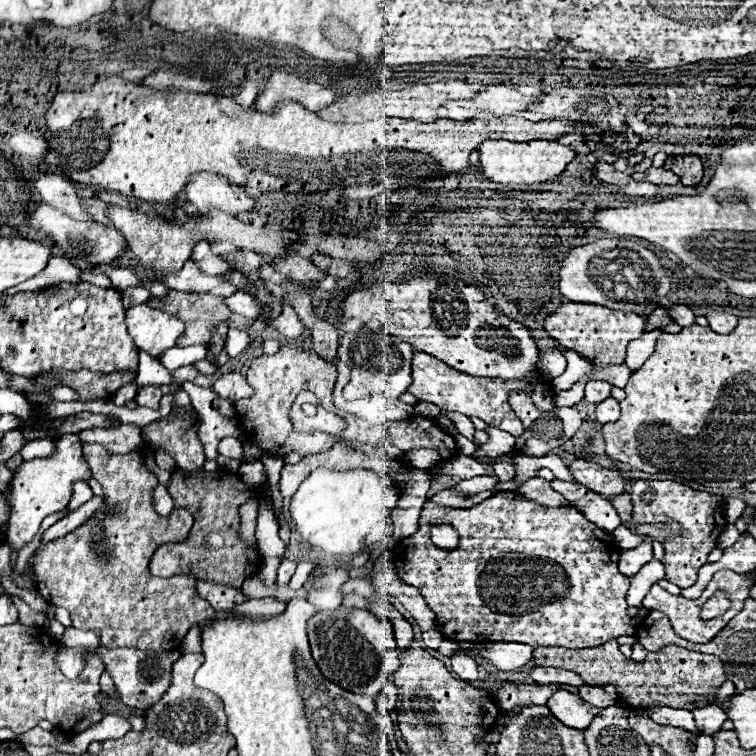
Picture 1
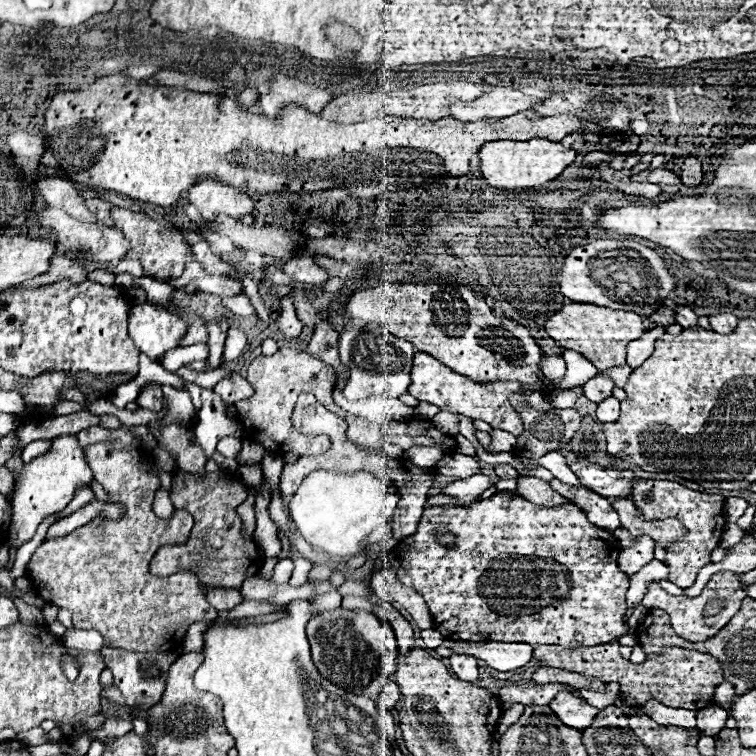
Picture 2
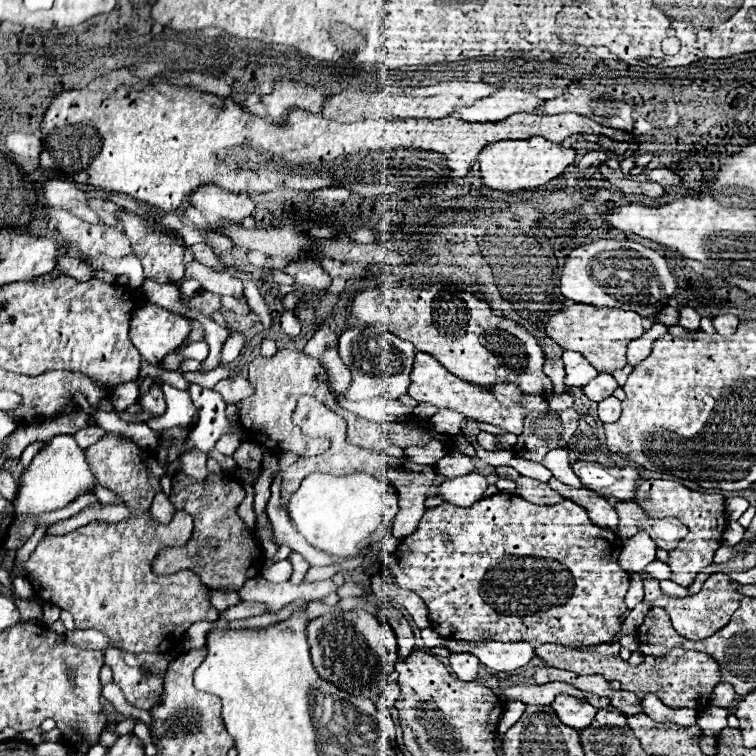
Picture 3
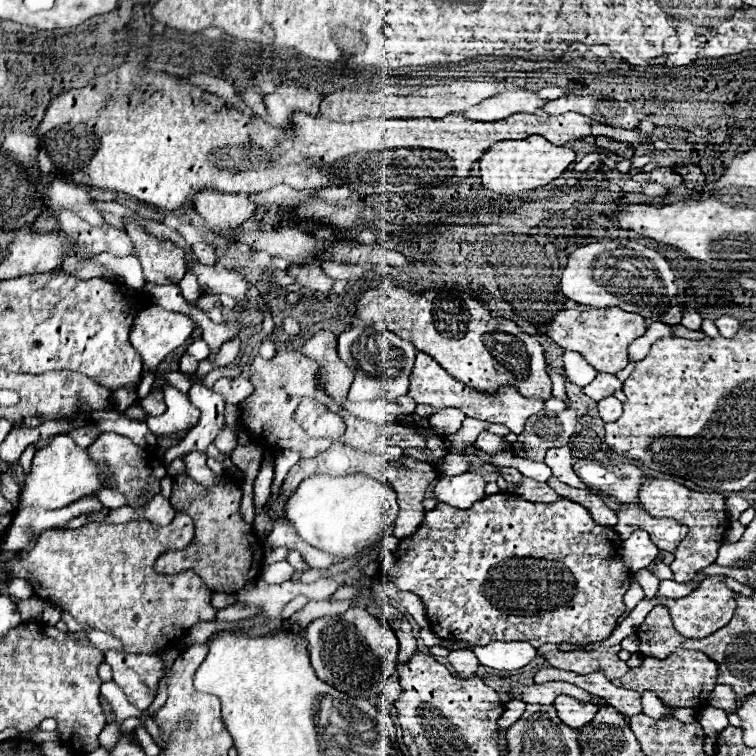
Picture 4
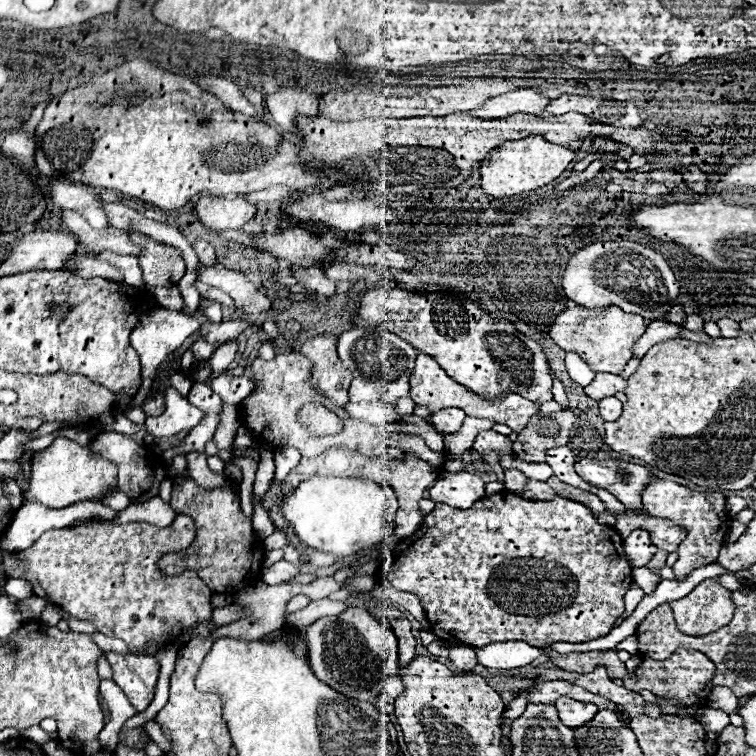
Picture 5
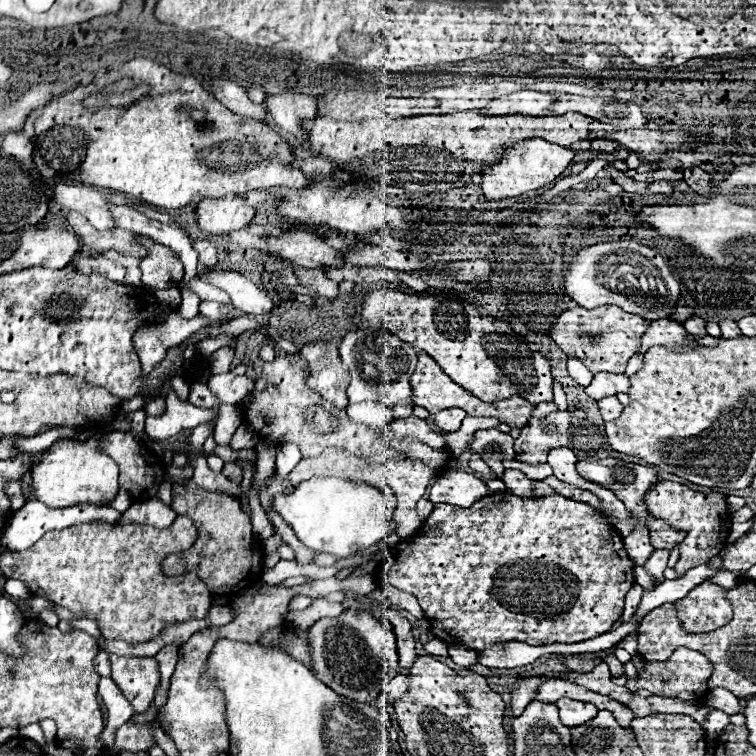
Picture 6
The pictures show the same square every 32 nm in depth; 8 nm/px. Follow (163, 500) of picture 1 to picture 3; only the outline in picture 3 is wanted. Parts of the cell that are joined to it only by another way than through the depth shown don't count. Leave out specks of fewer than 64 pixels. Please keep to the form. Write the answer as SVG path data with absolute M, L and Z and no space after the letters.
M158 492L156 498L153 499L152 506L150 506L150 514L154 516L154 520L166 524L172 520L174 512L176 512L176 508L168 500L168 496L164 492Z

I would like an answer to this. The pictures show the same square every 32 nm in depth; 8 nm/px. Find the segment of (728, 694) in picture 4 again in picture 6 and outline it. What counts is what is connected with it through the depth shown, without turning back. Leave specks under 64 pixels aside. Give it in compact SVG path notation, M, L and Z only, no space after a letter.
M712 688L710 696L706 696L706 706L720 708L726 714L738 714L740 712L740 698L736 698L726 688Z

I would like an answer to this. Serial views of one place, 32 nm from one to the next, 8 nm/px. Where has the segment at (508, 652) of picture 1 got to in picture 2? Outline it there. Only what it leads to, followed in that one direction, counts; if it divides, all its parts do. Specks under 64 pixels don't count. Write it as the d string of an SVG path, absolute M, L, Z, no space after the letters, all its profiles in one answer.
M452 641L454 654L470 654L484 660L498 672L510 672L532 660L532 646L524 642L462 642Z

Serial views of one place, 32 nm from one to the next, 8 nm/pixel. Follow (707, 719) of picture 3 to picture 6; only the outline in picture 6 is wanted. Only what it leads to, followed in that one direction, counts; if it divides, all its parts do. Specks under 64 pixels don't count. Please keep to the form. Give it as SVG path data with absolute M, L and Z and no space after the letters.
M710 710L706 716L706 736L718 736L730 724L730 716L722 710Z

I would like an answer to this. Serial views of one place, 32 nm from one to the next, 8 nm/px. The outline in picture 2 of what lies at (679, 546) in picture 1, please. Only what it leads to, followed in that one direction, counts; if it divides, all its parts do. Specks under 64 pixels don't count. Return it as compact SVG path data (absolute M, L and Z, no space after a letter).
M638 480L632 488L632 500L634 500L642 520L676 518L684 524L686 534L682 538L678 538L670 548L666 548L664 564L668 566L670 582L674 582L680 588L692 586L698 570L702 566L710 564L710 554L718 546L720 534L724 532L724 526L726 526L726 520L722 516L724 496L690 490L690 488L686 488L678 482L670 482L670 480Z

